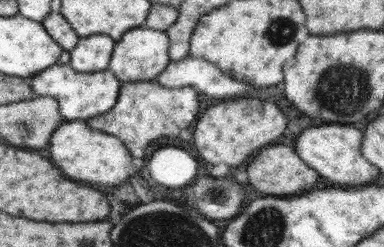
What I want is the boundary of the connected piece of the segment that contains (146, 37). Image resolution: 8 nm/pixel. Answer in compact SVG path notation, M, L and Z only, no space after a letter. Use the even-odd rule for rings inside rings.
M146 26L137 27L116 40L108 69L113 71L113 75L116 75L121 82L155 80L171 61L168 49L169 38L164 31L149 29Z

